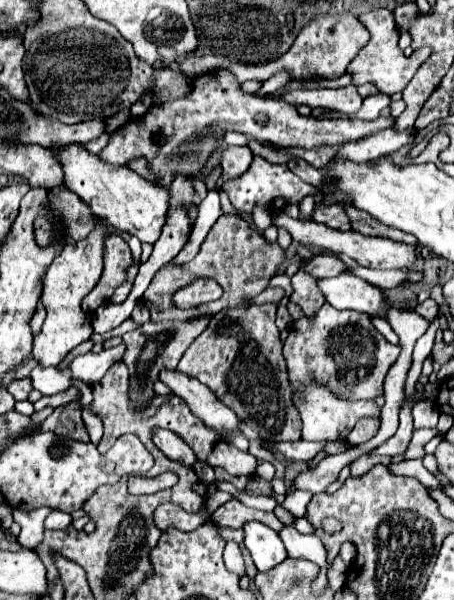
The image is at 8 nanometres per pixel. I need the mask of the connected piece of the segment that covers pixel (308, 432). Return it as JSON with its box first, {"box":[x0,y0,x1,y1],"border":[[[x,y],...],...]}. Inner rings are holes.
{"box":[293,377,379,441],"border":[[[311,377],[311,383],[299,385],[299,391],[293,393],[293,401],[301,413],[303,419],[303,439],[305,441],[321,441],[321,439],[335,439],[335,437],[347,437],[353,425],[367,415],[379,417],[379,407],[373,401],[349,401],[339,399],[333,391],[329,391],[323,385],[317,385],[317,381]]]}

